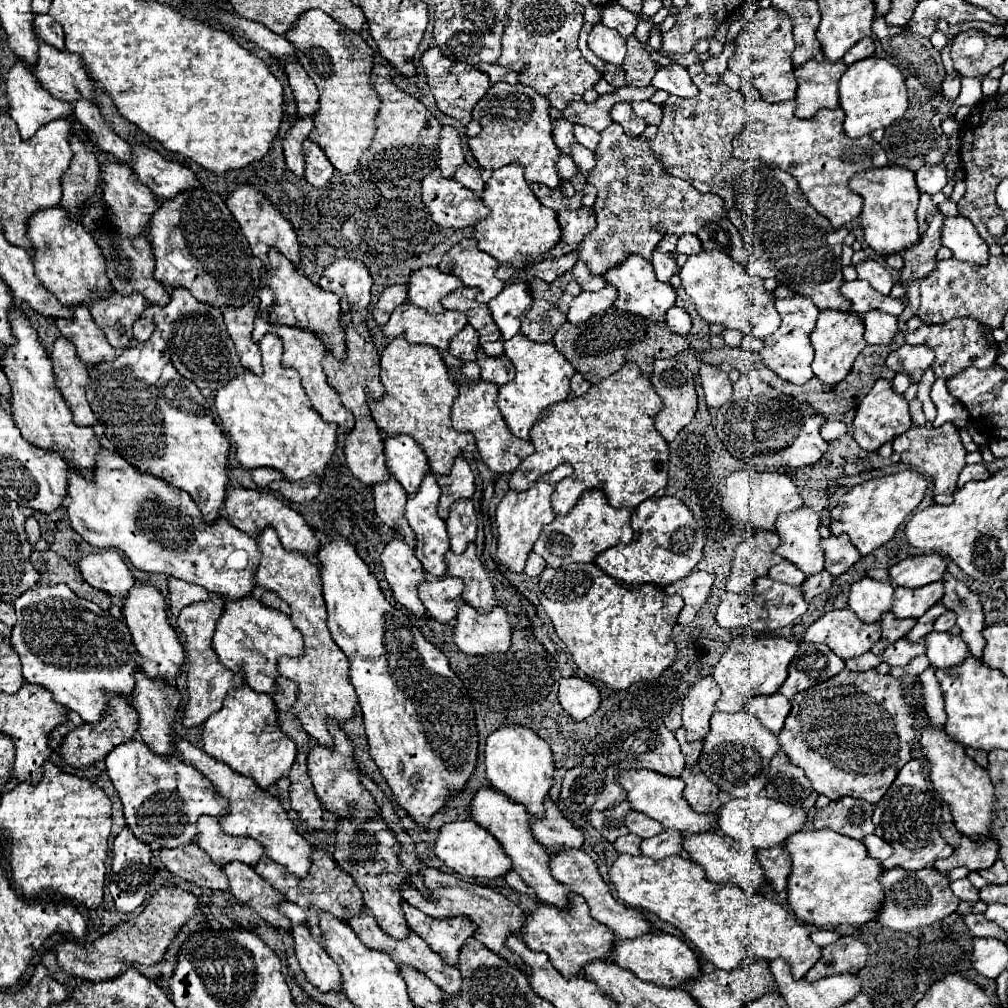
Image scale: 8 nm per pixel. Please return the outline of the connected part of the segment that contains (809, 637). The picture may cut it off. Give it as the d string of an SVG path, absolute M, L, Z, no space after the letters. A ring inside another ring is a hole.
M851 609L825 613L805 631L805 641L825 643L841 659L867 653L879 637L879 623L859 621Z

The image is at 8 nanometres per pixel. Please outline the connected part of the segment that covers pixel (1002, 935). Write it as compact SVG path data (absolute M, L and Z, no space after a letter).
M967 913L967 915L961 915L961 919L965 921L965 925L967 925L967 929L971 931L973 937L995 937L995 939L1007 941L1007 933L999 931L999 927L991 921L987 921L983 915Z

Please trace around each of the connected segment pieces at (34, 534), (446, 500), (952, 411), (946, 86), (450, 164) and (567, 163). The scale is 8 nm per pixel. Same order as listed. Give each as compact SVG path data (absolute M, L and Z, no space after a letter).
M29 517L29 519L27 519L27 523L25 523L25 529L27 529L27 535L29 535L29 543L35 547L35 543L41 539L39 523L37 523L33 517Z
M457 457L453 461L453 467L447 475L437 477L441 487L441 499L439 499L439 517L447 519L449 505L457 499L471 497L475 493L475 477L469 467L469 463L463 457Z
M935 379L933 387L931 387L931 401L937 407L937 421L935 421L935 425L943 425L943 423L951 421L959 429L967 427L969 413L955 397L949 395L943 379Z
M945 75L943 83L941 83L941 93L947 97L947 99L955 99L959 95L959 89L961 89L961 77L959 75Z
M443 127L441 139L439 139L441 159L439 159L439 171L443 177L453 179L459 165L465 163L465 153L461 147L461 137L455 127Z
M561 155L561 159L557 161L557 171L559 171L561 179L575 175L575 161L571 159L571 155Z

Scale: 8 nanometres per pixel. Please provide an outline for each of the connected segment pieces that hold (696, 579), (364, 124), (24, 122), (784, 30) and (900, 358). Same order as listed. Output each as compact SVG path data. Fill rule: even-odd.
M693 571L685 579L671 583L663 589L667 595L681 595L683 601L685 601L685 607L679 613L677 623L685 625L685 623L691 623L695 619L697 611L701 609L701 605L705 603L707 595L711 591L713 581L715 581L715 575L711 575L707 571Z
M319 9L301 15L287 33L287 39L297 47L297 59L307 75L311 75L321 95L309 139L325 151L339 173L355 173L359 169L359 157L367 151L375 135L375 119L381 107L381 99L369 83L375 65L373 49L359 33L345 29Z
M15 61L15 65L7 71L5 75L5 89L7 89L7 101L9 101L9 115L13 117L13 121L19 125L19 133L23 139L29 139L41 125L59 119L59 117L69 117L71 121L73 117L73 105L61 99L51 97L35 79L35 75L31 73L31 69L23 63L23 61Z
M773 5L759 9L741 31L737 39L737 51L729 59L729 71L737 73L743 83L751 83L759 89L761 97L769 103L791 101L797 93L797 79L793 73L791 53L795 49L793 41L793 25L787 19L787 13L775 9Z
M903 345L897 351L891 351L885 359L885 367L895 373L909 373L915 383L919 383L923 371L931 365L935 353L925 345Z

